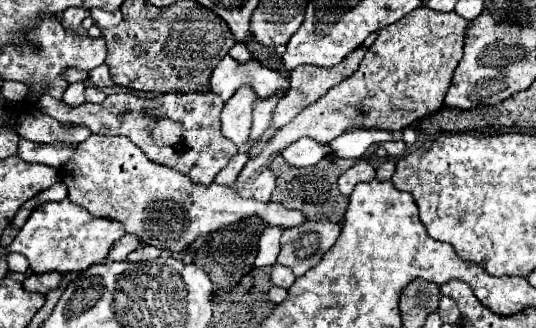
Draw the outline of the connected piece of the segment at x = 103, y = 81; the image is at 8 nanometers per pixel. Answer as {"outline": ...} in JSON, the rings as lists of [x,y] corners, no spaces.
{"outline":[[[106,64],[94,68],[94,70],[90,72],[90,80],[92,80],[92,84],[98,86],[98,88],[114,86],[114,82],[112,82],[112,78],[110,78],[110,72],[108,72],[108,66],[106,66]]]}

